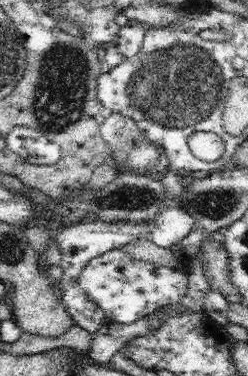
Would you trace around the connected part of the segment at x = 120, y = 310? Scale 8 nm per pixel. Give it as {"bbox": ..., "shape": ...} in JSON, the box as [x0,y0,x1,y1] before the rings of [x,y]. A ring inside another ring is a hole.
{"bbox":[78,249,188,324],"shape":[[[111,249],[90,259],[87,265],[81,269],[78,285],[90,296],[90,299],[97,303],[97,306],[105,312],[108,322],[119,322],[122,324],[133,323],[137,319],[154,313],[167,305],[181,302],[181,299],[188,291],[188,274],[180,269],[166,269],[163,265],[149,263],[142,259],[135,259],[126,251],[121,249]]]}

